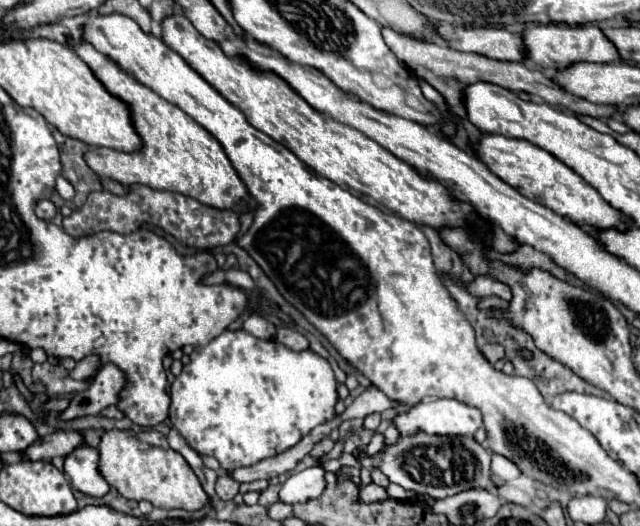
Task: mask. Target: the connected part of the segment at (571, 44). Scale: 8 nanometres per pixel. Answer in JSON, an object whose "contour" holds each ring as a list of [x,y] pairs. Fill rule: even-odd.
{"contour":[[[540,24],[526,28],[522,34],[526,58],[544,68],[566,68],[572,62],[616,62],[620,60],[614,44],[596,26],[568,26],[568,24]]]}

